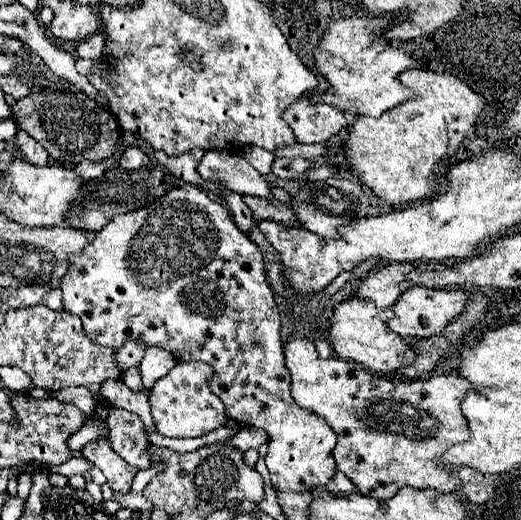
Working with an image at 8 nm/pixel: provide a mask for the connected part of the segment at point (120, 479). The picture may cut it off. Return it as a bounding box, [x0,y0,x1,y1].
[83,438,139,492]

